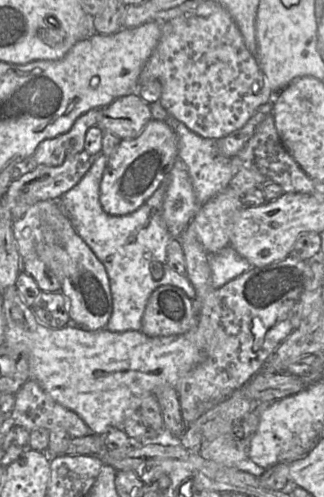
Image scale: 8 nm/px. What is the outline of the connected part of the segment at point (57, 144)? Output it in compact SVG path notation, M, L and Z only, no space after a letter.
M92 109L80 116L68 132L41 142L29 158L32 169L40 165L59 166L68 156L84 151L86 132L97 125L98 119L99 109Z

